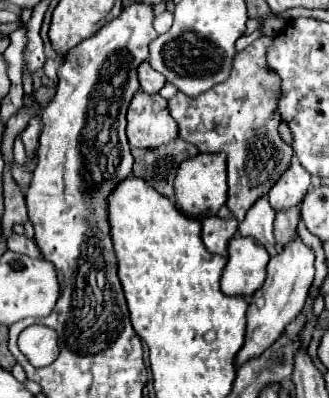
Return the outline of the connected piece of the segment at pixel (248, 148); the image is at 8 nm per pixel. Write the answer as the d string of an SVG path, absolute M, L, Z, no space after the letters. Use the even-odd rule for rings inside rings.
M261 37L255 43L251 43L247 49L239 51L235 57L235 69L231 69L231 77L227 79L227 83L221 83L219 87L213 87L211 91L205 91L203 95L199 95L195 99L187 97L183 93L177 93L173 99L169 99L169 111L171 111L173 119L177 121L181 139L195 143L199 147L199 151L203 151L203 153L225 153L227 155L229 191L227 191L225 205L229 207L231 215L237 221L245 219L247 209L255 203L255 199L259 199L259 195L265 195L275 185L275 179L279 179L279 175L291 165L291 159L293 159L291 145L287 145L279 137L279 131L277 131L279 115L275 115L275 95L271 95L267 91L267 87L273 87L275 83L279 83L279 79L275 79L275 75L271 75L269 71L263 71L263 55L267 51L267 43L271 43L271 39ZM217 123L227 127L225 135L217 135L213 131L213 127Z

